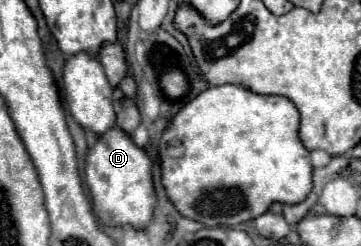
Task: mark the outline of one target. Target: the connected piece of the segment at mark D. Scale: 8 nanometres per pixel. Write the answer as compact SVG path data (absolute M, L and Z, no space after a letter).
M120 127L108 129L104 135L96 137L96 143L88 149L86 155L86 183L92 193L94 211L104 225L126 225L130 223L134 229L144 229L150 223L154 209L154 185L152 185L152 161L142 147L138 147L128 133L120 133Z

